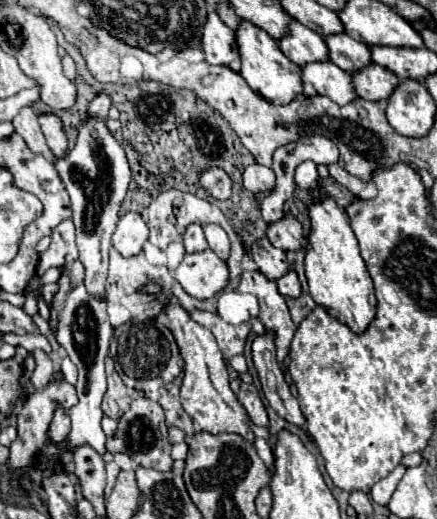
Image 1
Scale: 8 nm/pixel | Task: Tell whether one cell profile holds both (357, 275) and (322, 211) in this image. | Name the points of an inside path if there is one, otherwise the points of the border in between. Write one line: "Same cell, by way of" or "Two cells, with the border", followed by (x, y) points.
Same cell, by way of (339, 266), (335, 256)

